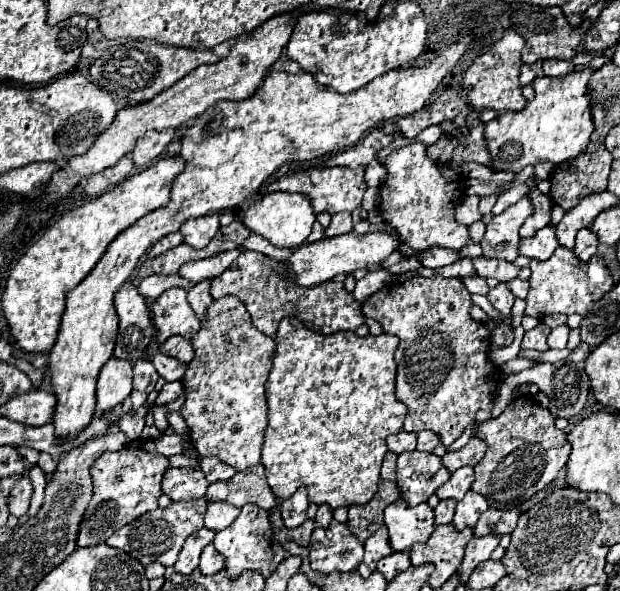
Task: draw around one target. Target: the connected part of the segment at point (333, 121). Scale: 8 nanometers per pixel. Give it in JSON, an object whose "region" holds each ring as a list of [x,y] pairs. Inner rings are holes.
{"region":[[[462,38],[440,50],[440,54],[424,68],[390,70],[388,74],[368,82],[364,88],[348,94],[338,94],[336,90],[318,84],[312,74],[304,70],[298,74],[272,70],[264,76],[264,84],[252,98],[240,102],[220,100],[198,116],[182,138],[178,156],[184,158],[186,166],[172,184],[170,202],[140,218],[128,230],[122,230],[92,268],[88,278],[84,278],[66,296],[66,310],[58,330],[58,340],[48,354],[48,372],[52,374],[52,386],[58,398],[52,420],[56,434],[62,438],[72,438],[72,434],[76,436],[92,420],[98,372],[112,358],[118,334],[114,294],[130,278],[138,260],[154,242],[180,230],[182,222],[188,218],[238,206],[286,162],[312,160],[324,154],[340,152],[354,146],[368,128],[384,120],[410,116],[422,110],[442,78],[450,74],[462,58],[468,44],[470,38]]]}

